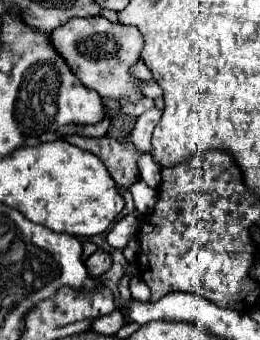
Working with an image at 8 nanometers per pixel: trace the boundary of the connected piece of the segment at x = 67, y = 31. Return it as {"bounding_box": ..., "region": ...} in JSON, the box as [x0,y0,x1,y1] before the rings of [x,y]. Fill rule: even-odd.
{"bounding_box":[51,16,143,104],"region":[[[93,16],[89,20],[71,18],[67,24],[51,32],[51,42],[55,48],[59,48],[59,54],[67,60],[67,64],[71,64],[79,80],[101,98],[111,98],[113,102],[123,100],[127,104],[137,104],[143,98],[141,80],[131,74],[131,66],[139,62],[143,50],[143,34],[135,26],[109,22],[103,16]]]}

